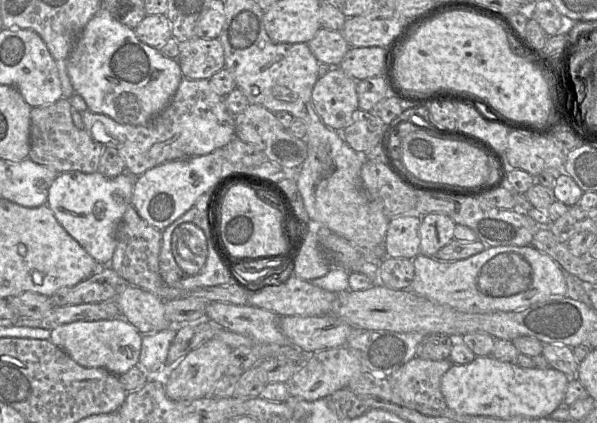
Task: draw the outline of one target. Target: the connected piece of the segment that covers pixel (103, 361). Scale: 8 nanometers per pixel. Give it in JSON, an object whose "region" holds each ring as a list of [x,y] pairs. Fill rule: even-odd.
{"region":[[[122,317],[109,320],[75,321],[51,330],[50,341],[84,367],[99,367],[120,376],[138,365],[142,334]]]}

